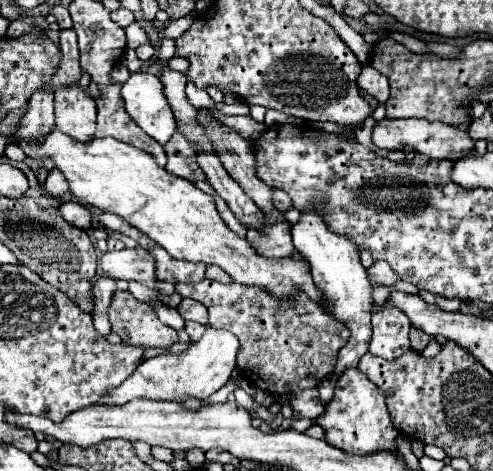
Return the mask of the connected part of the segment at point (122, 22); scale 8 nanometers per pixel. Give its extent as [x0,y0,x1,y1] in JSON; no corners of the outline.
[111,8,135,28]

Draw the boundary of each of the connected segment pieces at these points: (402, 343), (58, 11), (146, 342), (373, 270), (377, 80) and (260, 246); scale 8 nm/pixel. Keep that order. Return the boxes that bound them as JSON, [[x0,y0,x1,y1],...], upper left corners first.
[[369,306,411,360],[51,6,73,30],[109,290,179,348],[367,262,399,286],[357,66,389,102],[247,218,295,258]]

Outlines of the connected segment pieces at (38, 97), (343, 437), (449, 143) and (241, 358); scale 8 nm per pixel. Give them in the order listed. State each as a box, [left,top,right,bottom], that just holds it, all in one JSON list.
[[17,88,55,140],[313,368,399,454],[373,118,475,160],[175,278,349,396]]

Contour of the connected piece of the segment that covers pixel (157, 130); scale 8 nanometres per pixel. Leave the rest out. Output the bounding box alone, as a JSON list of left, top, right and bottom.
[121,72,177,146]

